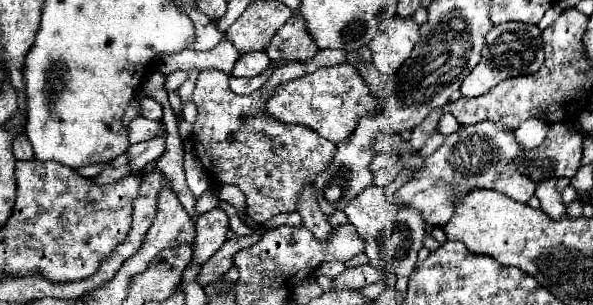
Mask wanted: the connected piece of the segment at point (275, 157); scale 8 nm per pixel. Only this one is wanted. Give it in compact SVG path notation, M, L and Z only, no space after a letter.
M322 49L316 53L316 57L312 61L304 61L304 63L296 61L296 63L280 65L278 69L274 69L272 77L262 85L262 89L258 89L256 93L250 93L250 95L232 95L232 91L228 89L228 75L220 73L218 69L200 71L200 75L196 79L196 87L194 87L194 103L198 107L198 119L196 119L194 131L192 131L194 153L198 155L202 167L206 169L206 173L212 179L216 179L218 183L236 185L240 191L244 191L246 209L248 209L248 215L252 217L254 223L266 223L270 217L274 217L278 213L296 211L300 191L306 185L314 183L318 173L322 173L332 163L334 153L336 153L336 143L322 139L320 135L312 133L312 129L309 127L284 124L268 117L268 113L264 113L266 101L272 97L272 93L278 85L294 81L298 77L304 77L306 73L314 73L316 69L322 69L328 65L340 65L340 63L346 63L344 51Z

